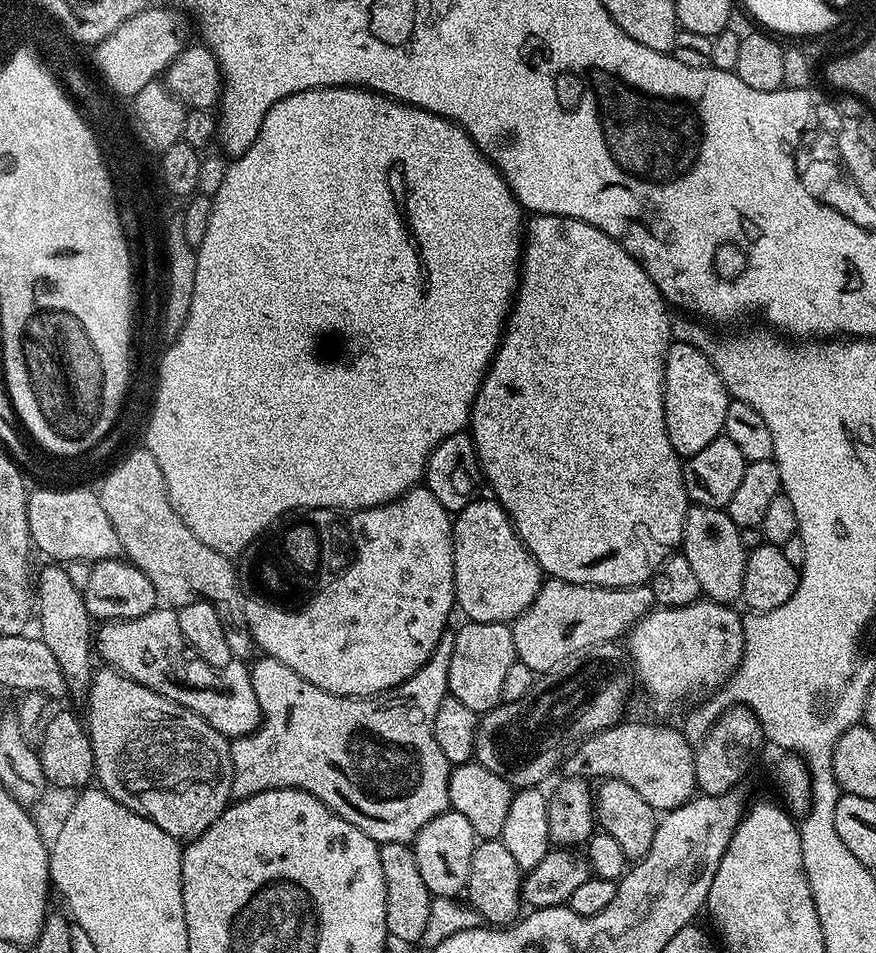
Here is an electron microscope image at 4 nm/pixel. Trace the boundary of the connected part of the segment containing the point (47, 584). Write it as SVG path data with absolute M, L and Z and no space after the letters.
M48 562L40 572L40 585L34 588L34 604L38 612L40 608L39 639L44 640L54 653L54 658L58 658L58 666L66 678L69 693L73 697L87 697L94 675L94 621L86 610L82 589L70 582L70 574L66 574L63 566Z

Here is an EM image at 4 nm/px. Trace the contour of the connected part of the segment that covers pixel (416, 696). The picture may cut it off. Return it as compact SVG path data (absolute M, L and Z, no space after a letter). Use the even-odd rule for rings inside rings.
M449 630L442 634L438 646L433 650L432 657L404 684L399 684L391 694L381 695L379 698L361 698L358 696L335 696L294 674L290 666L282 666L274 658L264 656L255 665L251 665L252 689L258 698L260 707L260 726L249 736L238 736L231 741L232 746L232 794L233 797L243 798L265 792L271 788L301 788L318 798L332 812L336 812L346 822L358 826L367 836L382 845L386 842L402 842L403 844L415 841L416 835L438 814L449 811L448 776L450 765L446 754L438 747L438 738L434 738L434 718L438 715L438 706L442 706L448 691L448 671L450 670L450 654L454 654L455 631Z

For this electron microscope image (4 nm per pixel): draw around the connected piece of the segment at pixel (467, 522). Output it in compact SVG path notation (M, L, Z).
M473 498L454 516L452 557L456 602L469 621L503 624L515 620L534 602L542 583L542 573L502 505L494 498L480 499Z

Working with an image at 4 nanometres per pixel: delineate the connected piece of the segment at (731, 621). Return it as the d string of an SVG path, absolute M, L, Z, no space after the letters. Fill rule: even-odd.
M707 598L690 606L657 607L627 633L628 652L654 715L672 716L691 700L703 701L736 673L744 649L744 622L736 610Z

